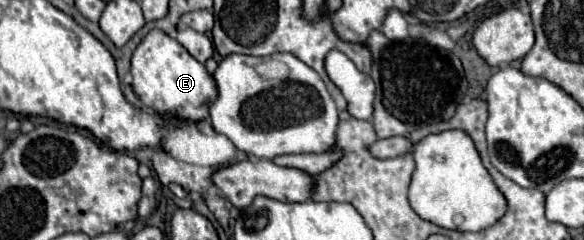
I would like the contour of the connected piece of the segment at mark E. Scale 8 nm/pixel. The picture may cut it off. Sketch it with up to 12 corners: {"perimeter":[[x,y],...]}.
{"perimeter":[[151,30],[131,58],[143,106],[209,116],[213,76],[175,38]]}

